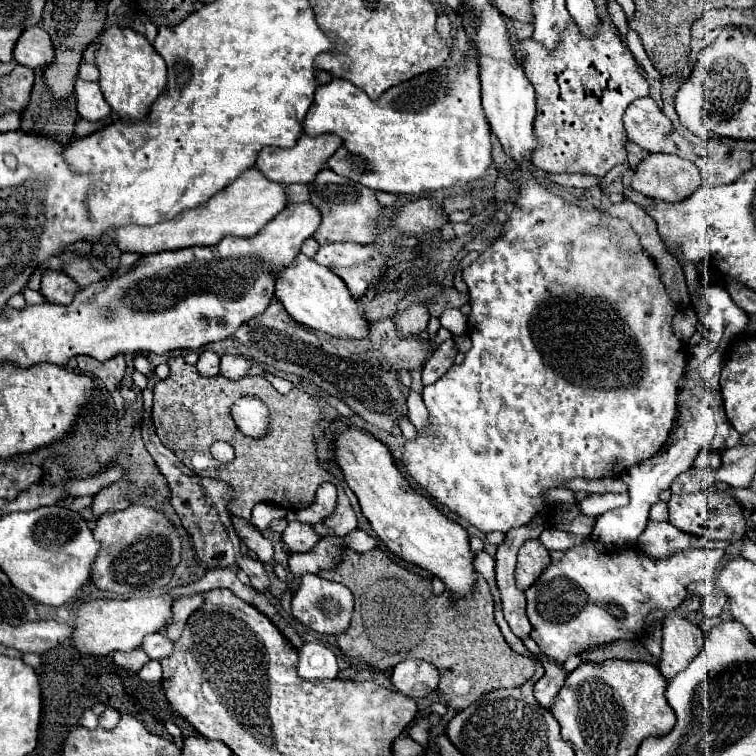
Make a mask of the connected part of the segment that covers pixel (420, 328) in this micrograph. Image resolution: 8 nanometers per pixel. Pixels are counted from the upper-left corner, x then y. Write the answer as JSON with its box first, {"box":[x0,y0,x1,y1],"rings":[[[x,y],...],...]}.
{"box":[393,304,429,338],"rings":[[[413,304],[413,306],[397,312],[393,322],[395,322],[399,338],[417,336],[417,332],[425,332],[427,330],[429,310],[427,310],[425,304]]]}

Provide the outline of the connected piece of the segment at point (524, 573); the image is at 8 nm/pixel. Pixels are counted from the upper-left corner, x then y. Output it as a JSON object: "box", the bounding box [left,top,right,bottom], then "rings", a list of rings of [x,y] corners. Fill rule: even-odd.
{"box":[515,540,551,590],"rings":[[[527,540],[519,548],[517,556],[517,568],[515,568],[515,580],[519,590],[527,590],[539,576],[541,572],[549,566],[551,556],[547,548],[539,540]]]}

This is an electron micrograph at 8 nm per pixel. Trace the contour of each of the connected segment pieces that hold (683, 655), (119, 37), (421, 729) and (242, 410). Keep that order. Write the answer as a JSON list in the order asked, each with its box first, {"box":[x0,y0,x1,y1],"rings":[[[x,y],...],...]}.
[{"box":[659,610,705,680],"rings":[[[665,610],[663,616],[663,658],[659,662],[661,674],[671,680],[677,672],[681,672],[693,656],[705,644],[705,634],[685,616],[675,610]]]},{"box":[97,28,167,122],"rings":[[[107,28],[99,36],[101,48],[97,50],[97,68],[101,72],[99,86],[101,92],[111,106],[113,114],[119,118],[127,118],[131,122],[145,120],[149,108],[161,96],[167,80],[165,60],[155,52],[149,40],[131,28]]]},{"box":[409,720,429,748],"rings":[[[419,720],[419,722],[411,724],[409,736],[411,736],[415,742],[419,742],[423,748],[427,748],[429,740],[429,722],[427,722],[427,720]]]},{"box":[231,396,271,438],"rings":[[[257,396],[239,398],[231,408],[231,416],[235,426],[249,438],[261,438],[271,428],[271,412]]]}]

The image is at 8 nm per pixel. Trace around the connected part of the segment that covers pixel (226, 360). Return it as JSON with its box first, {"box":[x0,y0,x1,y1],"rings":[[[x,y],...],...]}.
{"box":[221,356,253,380],"rings":[[[223,356],[221,358],[221,374],[229,380],[241,380],[249,374],[249,368],[253,366],[251,360],[241,356]]]}

